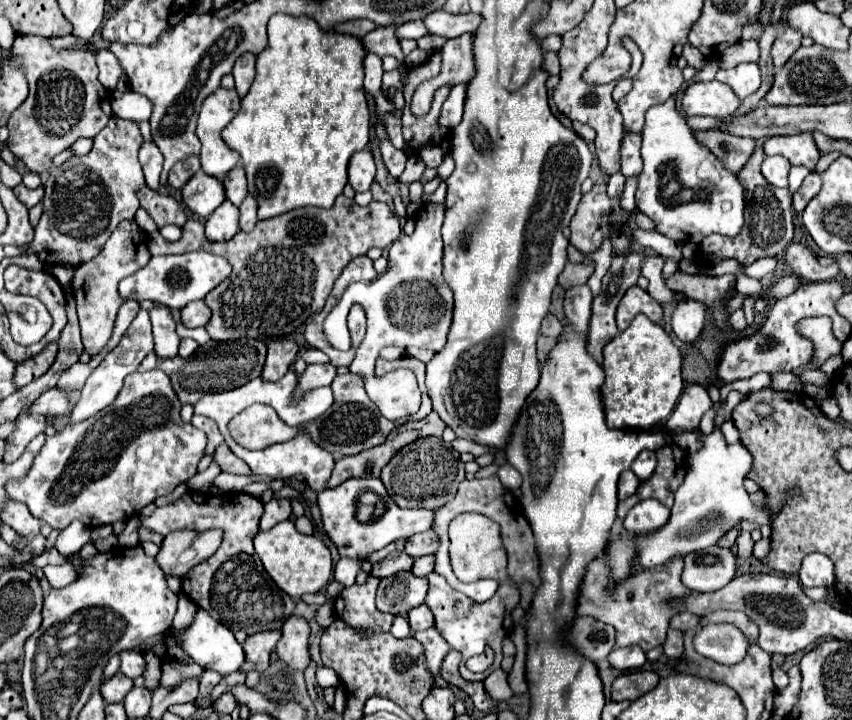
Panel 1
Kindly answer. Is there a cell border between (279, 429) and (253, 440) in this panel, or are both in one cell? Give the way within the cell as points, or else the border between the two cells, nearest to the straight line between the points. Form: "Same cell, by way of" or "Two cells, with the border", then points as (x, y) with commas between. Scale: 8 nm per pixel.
Same cell, by way of (266, 432)

